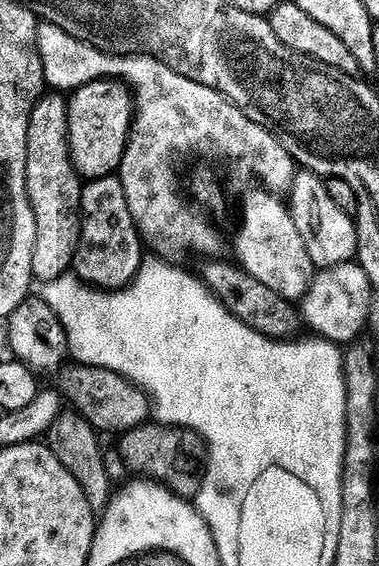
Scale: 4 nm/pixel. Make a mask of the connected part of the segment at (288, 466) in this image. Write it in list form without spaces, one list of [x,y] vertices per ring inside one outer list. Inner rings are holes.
[[[144,257],[131,284],[121,290],[101,290],[82,282],[74,273],[68,272],[56,282],[48,282],[42,287],[42,301],[61,320],[67,329],[67,349],[76,363],[86,366],[99,366],[109,369],[125,377],[137,386],[150,399],[150,409],[156,423],[164,426],[178,426],[192,430],[205,443],[205,469],[197,490],[219,490],[223,482],[219,478],[227,478],[227,474],[251,474],[251,482],[259,482],[259,486],[275,486],[275,482],[295,482],[295,486],[331,486],[325,495],[325,505],[329,524],[337,528],[341,522],[341,500],[343,457],[346,454],[346,380],[343,376],[344,351],[336,343],[318,336],[308,336],[304,342],[298,340],[276,340],[261,335],[237,319],[215,298],[214,294],[198,277],[194,278],[159,258]]]

